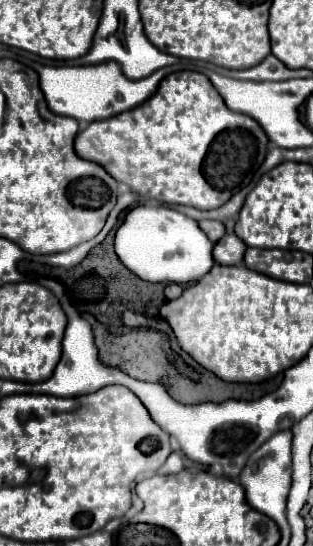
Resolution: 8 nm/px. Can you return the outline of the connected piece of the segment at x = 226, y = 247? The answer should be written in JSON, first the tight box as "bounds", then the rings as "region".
{"bounds":[213,234,247,266],"region":[[[225,234],[217,242],[217,248],[213,248],[213,258],[217,264],[235,266],[235,264],[243,262],[245,250],[247,250],[247,246],[235,234]]]}

